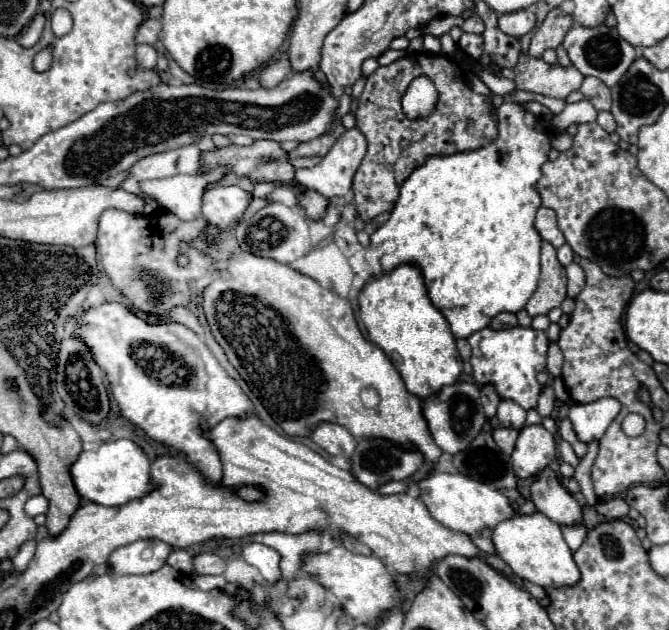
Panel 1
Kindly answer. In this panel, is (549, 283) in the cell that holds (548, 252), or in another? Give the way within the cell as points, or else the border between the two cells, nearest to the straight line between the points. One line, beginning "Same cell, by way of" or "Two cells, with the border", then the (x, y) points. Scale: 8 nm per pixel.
Same cell, by way of (552, 260)

